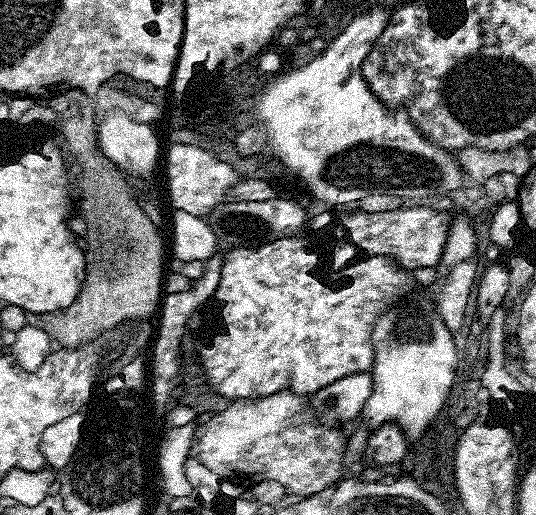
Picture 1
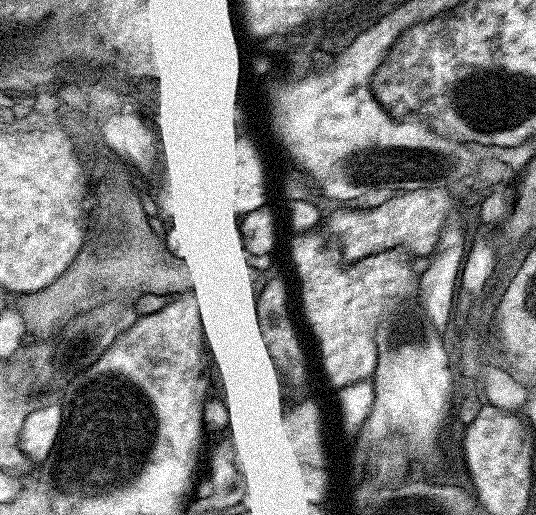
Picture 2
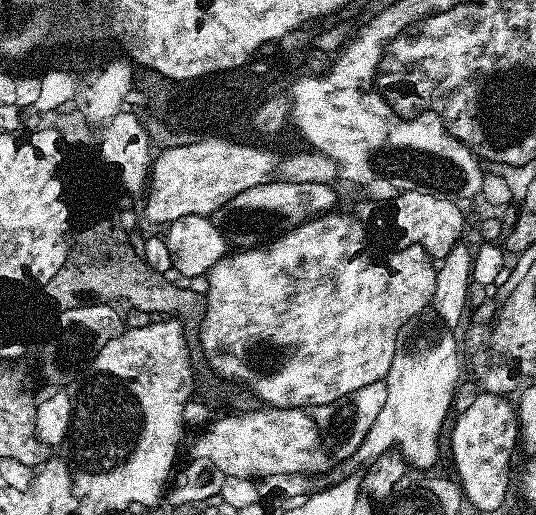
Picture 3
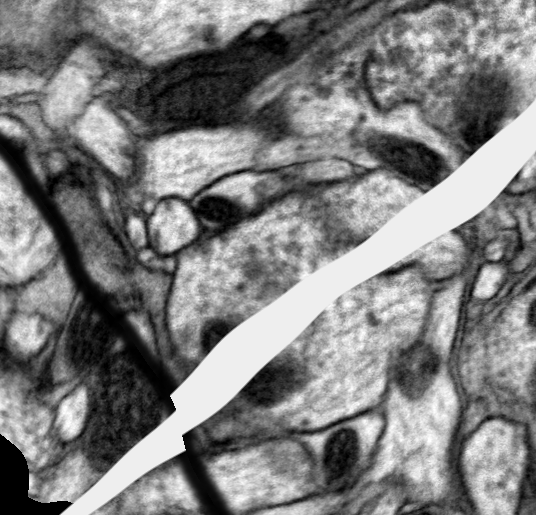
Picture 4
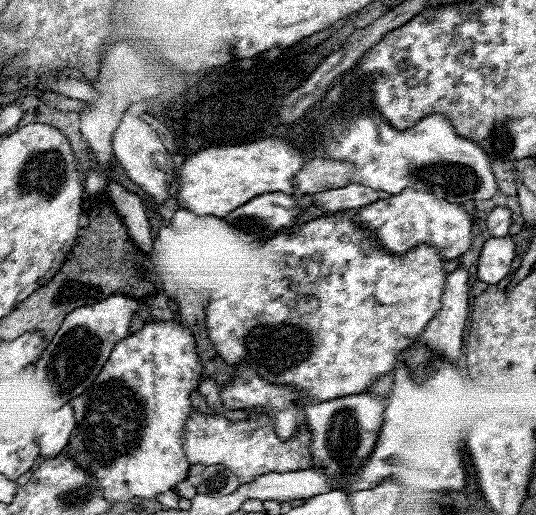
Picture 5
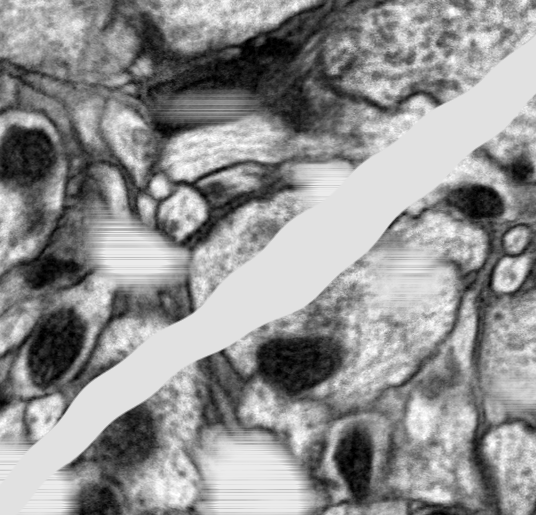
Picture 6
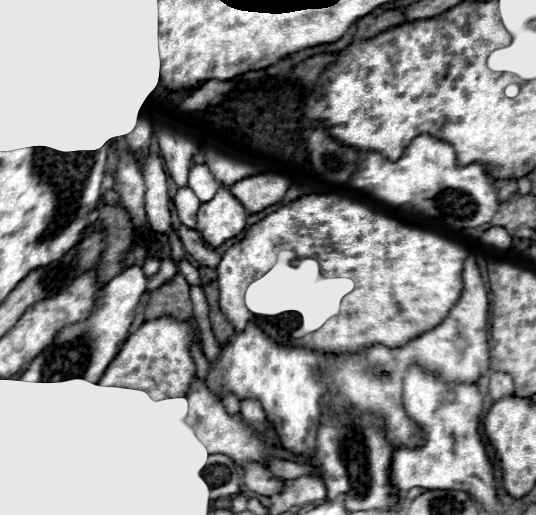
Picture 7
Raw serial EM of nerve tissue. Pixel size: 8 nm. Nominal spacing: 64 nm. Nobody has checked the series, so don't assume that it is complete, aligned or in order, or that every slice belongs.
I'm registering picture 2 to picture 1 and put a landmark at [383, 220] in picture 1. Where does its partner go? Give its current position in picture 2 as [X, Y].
[387, 212]

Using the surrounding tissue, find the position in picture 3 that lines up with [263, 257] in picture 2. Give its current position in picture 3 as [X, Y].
[197, 277]

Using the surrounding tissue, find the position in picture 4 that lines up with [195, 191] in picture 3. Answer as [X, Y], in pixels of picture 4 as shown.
[179, 174]

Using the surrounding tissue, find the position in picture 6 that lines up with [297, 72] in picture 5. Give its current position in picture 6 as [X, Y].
[282, 54]

